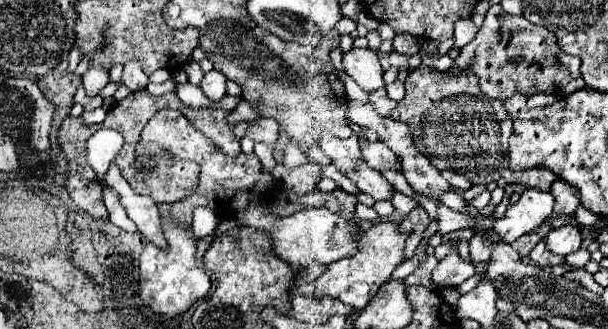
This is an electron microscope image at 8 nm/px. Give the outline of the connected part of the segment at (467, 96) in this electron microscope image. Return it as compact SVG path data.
M422 65L408 75L406 95L394 109L392 117L406 121L410 129L416 129L416 149L420 149L420 153L424 153L440 171L456 171L472 185L488 185L502 177L506 183L522 183L532 189L550 191L550 185L556 181L556 175L546 167L518 173L508 169L508 141L513 122L502 101L492 101L480 93L474 73L462 73L456 77Z

